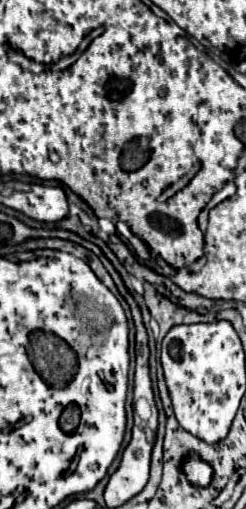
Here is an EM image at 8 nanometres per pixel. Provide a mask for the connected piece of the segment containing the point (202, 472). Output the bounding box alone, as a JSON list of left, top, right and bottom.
[183,457,213,487]

